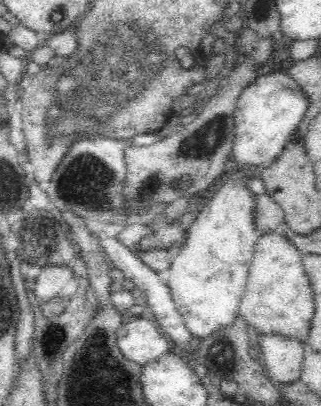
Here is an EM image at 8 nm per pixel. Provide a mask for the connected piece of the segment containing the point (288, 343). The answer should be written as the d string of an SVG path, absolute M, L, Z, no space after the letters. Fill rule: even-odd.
M258 335L260 360L274 383L291 384L301 379L301 363L305 353L302 343L282 336Z

